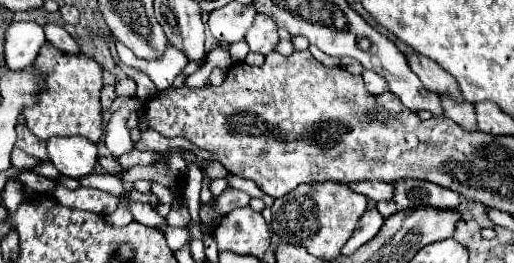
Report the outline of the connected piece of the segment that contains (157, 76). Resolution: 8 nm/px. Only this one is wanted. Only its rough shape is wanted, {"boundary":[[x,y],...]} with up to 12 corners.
{"boundary":[[116,43],[124,65],[148,75],[160,91],[188,65],[174,45],[158,61],[142,61]]}

